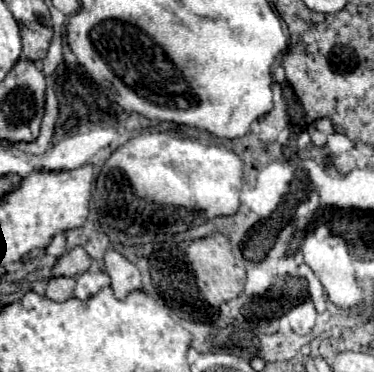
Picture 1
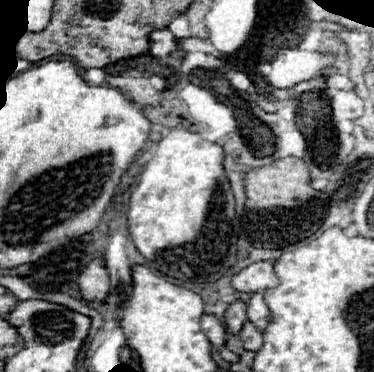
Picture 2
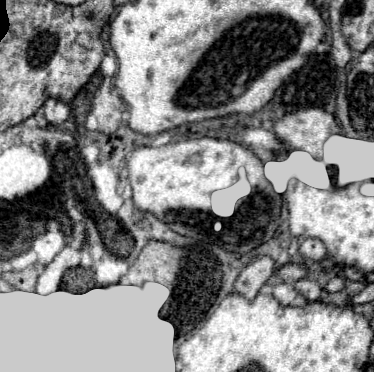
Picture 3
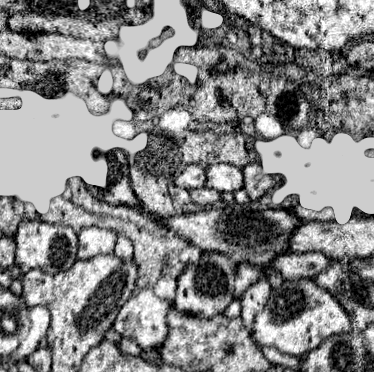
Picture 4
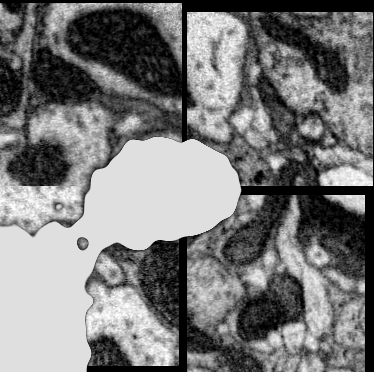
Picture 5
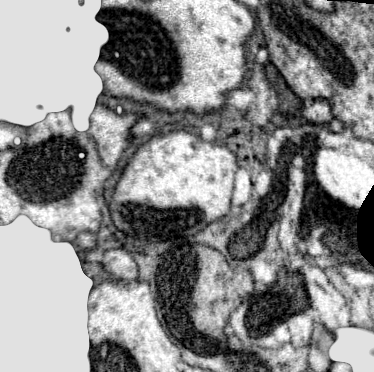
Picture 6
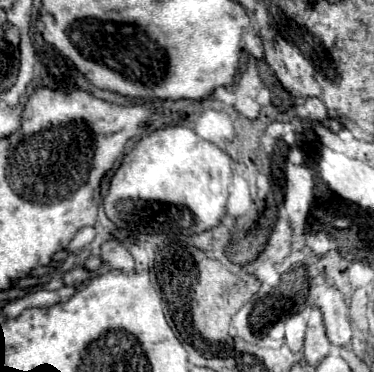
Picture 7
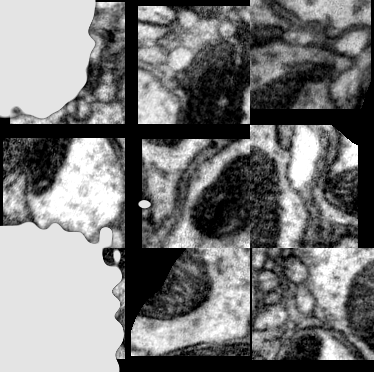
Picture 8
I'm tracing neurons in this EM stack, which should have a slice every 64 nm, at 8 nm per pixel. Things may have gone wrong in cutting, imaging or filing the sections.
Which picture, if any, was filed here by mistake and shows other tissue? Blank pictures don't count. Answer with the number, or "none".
4

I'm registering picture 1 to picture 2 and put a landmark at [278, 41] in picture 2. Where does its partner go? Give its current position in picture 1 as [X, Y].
[347, 236]

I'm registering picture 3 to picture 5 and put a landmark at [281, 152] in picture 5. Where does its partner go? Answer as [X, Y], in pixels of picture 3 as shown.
[87, 133]

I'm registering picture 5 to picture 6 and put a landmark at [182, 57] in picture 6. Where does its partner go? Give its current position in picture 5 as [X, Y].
[174, 57]

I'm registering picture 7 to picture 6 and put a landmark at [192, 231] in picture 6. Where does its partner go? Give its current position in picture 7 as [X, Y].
[187, 231]

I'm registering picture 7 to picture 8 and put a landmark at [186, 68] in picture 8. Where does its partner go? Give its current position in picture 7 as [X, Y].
[365, 265]

